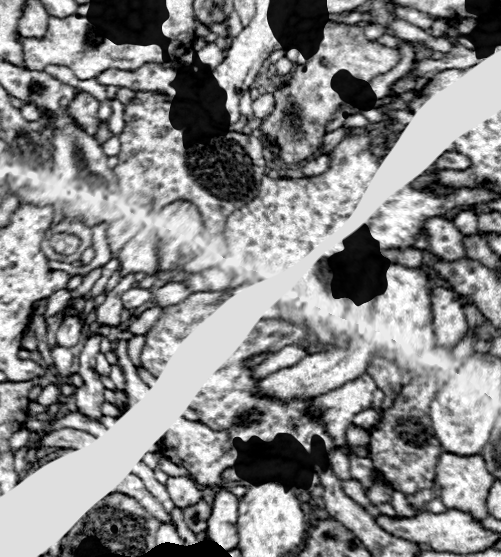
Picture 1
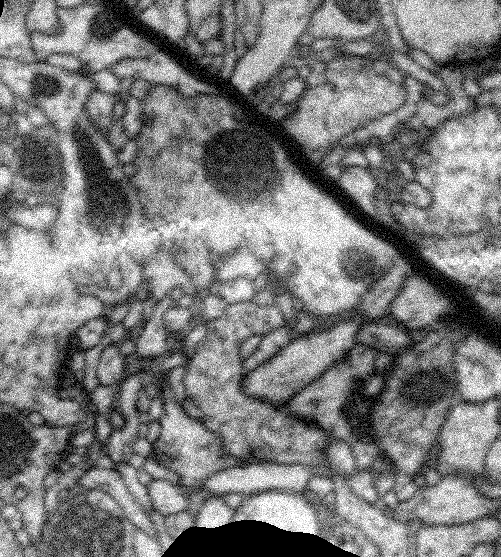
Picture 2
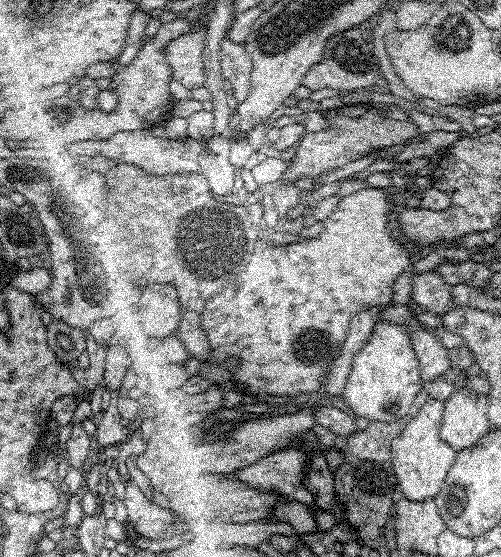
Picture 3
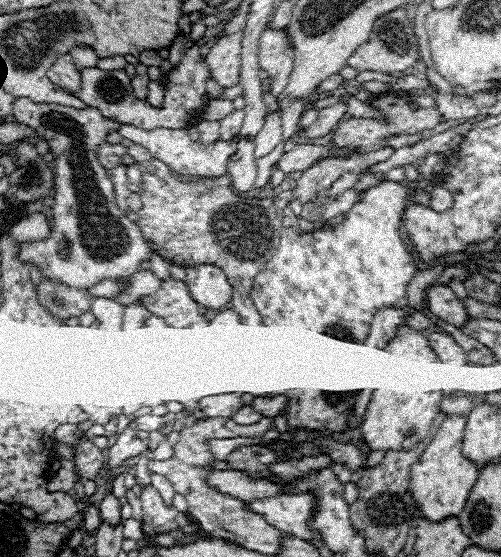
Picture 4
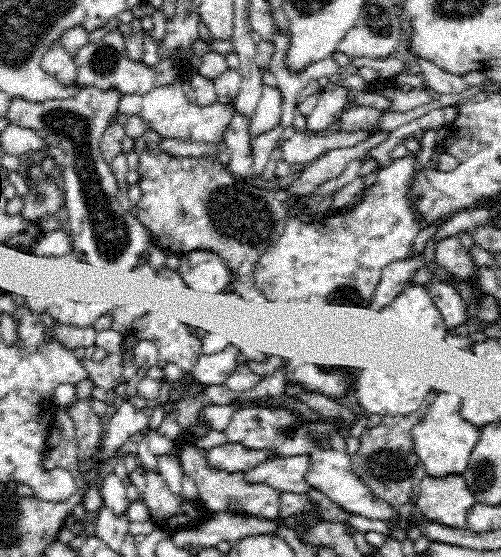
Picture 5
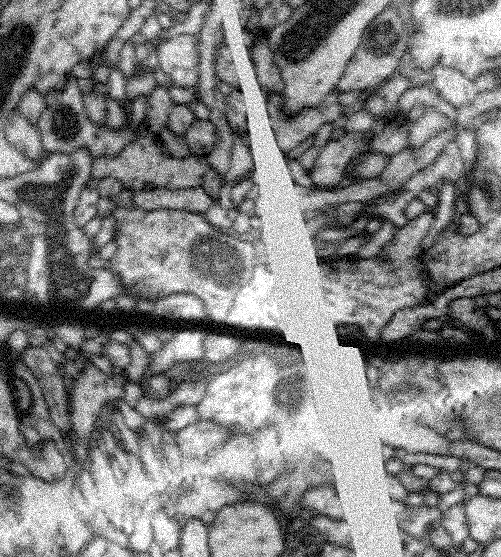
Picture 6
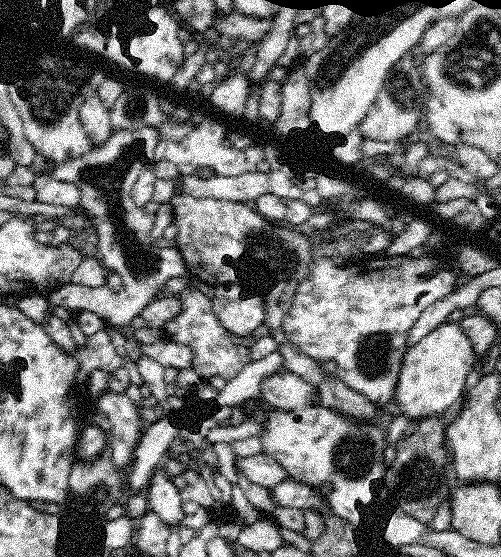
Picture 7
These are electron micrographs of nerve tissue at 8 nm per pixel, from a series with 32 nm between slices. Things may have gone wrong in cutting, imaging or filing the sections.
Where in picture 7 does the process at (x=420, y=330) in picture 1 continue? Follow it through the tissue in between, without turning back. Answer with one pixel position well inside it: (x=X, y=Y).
(x=434, y=373)

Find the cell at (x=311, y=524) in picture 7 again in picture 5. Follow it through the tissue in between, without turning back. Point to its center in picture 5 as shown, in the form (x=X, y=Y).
(x=290, y=505)

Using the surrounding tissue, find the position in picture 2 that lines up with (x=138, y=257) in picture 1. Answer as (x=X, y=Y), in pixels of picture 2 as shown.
(x=169, y=274)

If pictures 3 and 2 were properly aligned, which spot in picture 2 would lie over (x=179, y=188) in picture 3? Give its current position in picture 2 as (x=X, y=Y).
(x=204, y=114)

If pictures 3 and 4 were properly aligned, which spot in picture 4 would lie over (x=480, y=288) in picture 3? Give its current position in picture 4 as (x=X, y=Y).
(x=488, y=300)

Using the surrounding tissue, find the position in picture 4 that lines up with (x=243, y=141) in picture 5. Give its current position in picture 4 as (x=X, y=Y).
(x=246, y=165)

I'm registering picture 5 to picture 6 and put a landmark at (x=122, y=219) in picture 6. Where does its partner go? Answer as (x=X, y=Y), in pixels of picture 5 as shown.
(x=146, y=162)

